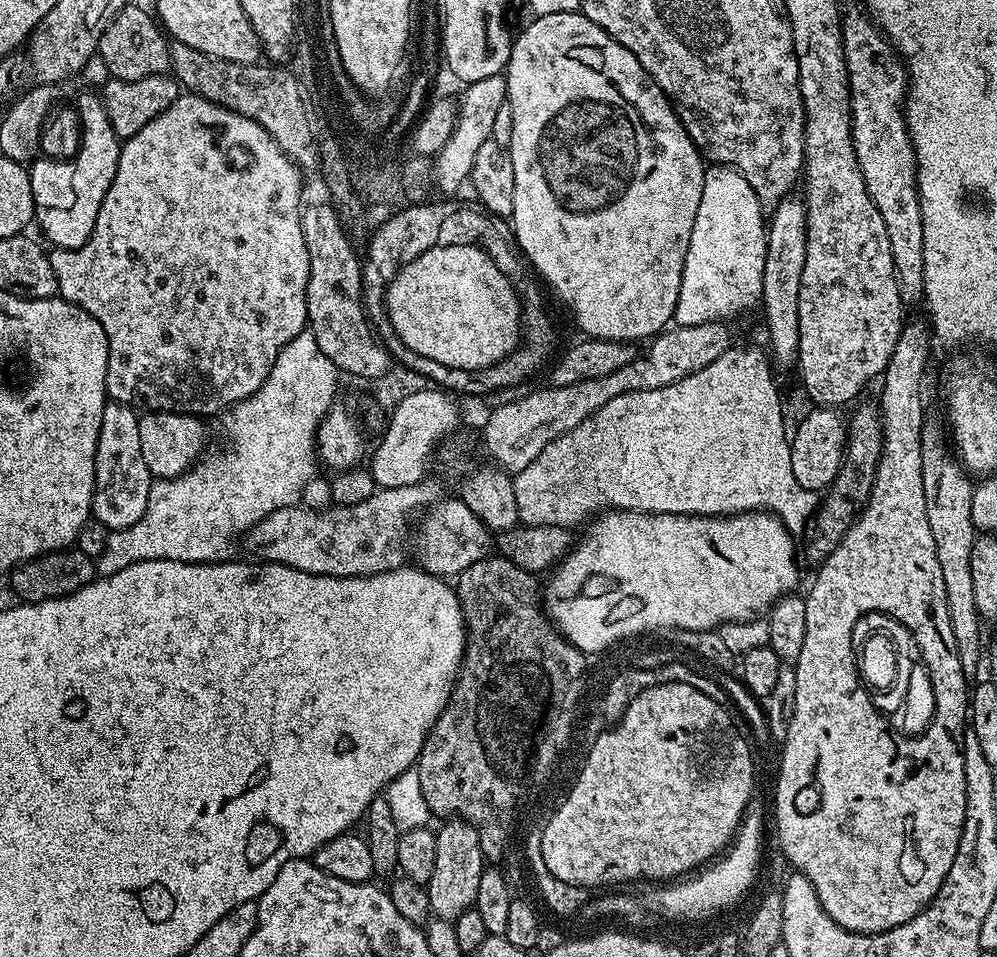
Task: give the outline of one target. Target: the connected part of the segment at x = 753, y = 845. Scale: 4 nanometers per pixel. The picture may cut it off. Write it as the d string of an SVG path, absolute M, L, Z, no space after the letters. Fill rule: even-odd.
M760 796L746 804L740 824L725 852L699 869L694 875L665 884L648 886L646 890L610 890L602 896L593 895L581 907L578 918L588 924L598 920L616 920L630 930L644 930L648 922L688 922L708 918L734 905L752 886L760 868L762 840L766 822L766 806Z

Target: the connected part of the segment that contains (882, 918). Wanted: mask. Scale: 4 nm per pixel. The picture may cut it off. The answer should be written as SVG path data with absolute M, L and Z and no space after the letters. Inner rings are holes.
M909 319L907 323L905 323L904 329L900 332L898 342L894 346L894 354L890 358L890 362L886 366L882 377L884 389L881 390L880 397L878 397L878 403L884 418L884 446L883 454L880 456L879 468L876 471L876 481L872 487L872 499L864 505L864 511L857 516L856 521L848 527L840 545L825 558L823 564L815 569L816 581L813 582L812 589L806 592L804 596L804 601L806 602L806 638L802 642L802 654L794 661L794 669L797 676L797 694L794 698L794 710L793 716L789 722L789 732L782 741L784 757L780 760L780 777L776 780L776 836L780 839L780 848L784 851L785 858L793 864L791 867L795 869L795 871L800 872L806 878L810 878L810 882L818 894L818 902L822 902L826 914L830 914L830 918L834 918L834 922L838 922L838 926L842 926L846 930L857 932L858 934L878 934L886 930L894 930L906 922L910 922L910 918L917 916L923 908L927 908L928 905L932 903L933 898L938 894L938 890L946 878L946 874L950 874L950 866L954 866L954 854L958 854L958 842L962 838L962 826L966 818L966 770L962 766L962 758L964 757L966 721L969 719L968 702L970 699L970 684L962 670L962 662L958 662L958 646L954 646L954 630L950 630L950 610L946 606L946 586L942 582L942 569L938 566L938 550L934 550L934 534L930 534L930 522L926 518L926 494L922 486L922 430L926 423L926 417L924 417L924 392L920 387L924 384L924 370L928 358L928 336L930 340L929 325L925 323L925 321L923 324L920 320ZM864 608L888 608L888 612L896 612L896 616L900 616L900 620L904 620L904 624L912 624L912 628L916 628L916 640L920 640L920 648L924 648L924 656L928 656L928 664L932 664L932 680L936 680L936 700L940 700L940 708L942 710L940 716L936 716L936 728L932 728L932 732L928 732L928 736L924 736L924 740L896 740L896 736L890 736L888 733L888 720L886 718L881 718L878 715L878 710L874 710L874 706L868 697L868 692L864 689L860 673L856 667L856 663L852 661L852 655L850 655L850 649L848 648L848 628L852 628L852 620L856 620L856 612L864 612ZM820 736L884 736L884 776L836 776L836 772L824 772L824 760L812 760L812 756L816 756L816 752L812 752L812 748L816 748L816 744L820 744Z

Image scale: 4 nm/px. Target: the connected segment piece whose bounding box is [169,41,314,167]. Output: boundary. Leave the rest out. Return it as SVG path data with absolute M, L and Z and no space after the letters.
M176 41L169 45L169 52L171 73L183 89L258 122L278 142L279 148L299 167L314 160L314 150L312 150L314 146L310 140L304 110L298 100L296 84L290 76L282 72L262 70L259 62L234 63L216 59L212 55L203 54L200 50L194 50L193 47Z

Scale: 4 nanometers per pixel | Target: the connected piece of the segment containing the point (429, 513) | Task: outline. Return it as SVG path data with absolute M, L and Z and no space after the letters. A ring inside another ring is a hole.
M441 498L423 513L424 525L420 533L411 541L410 548L416 551L415 563L432 576L441 578L459 578L466 566L484 560L494 548L494 536L483 522L459 498L447 500ZM425 515L425 516L424 516ZM413 543L413 544L412 544Z

